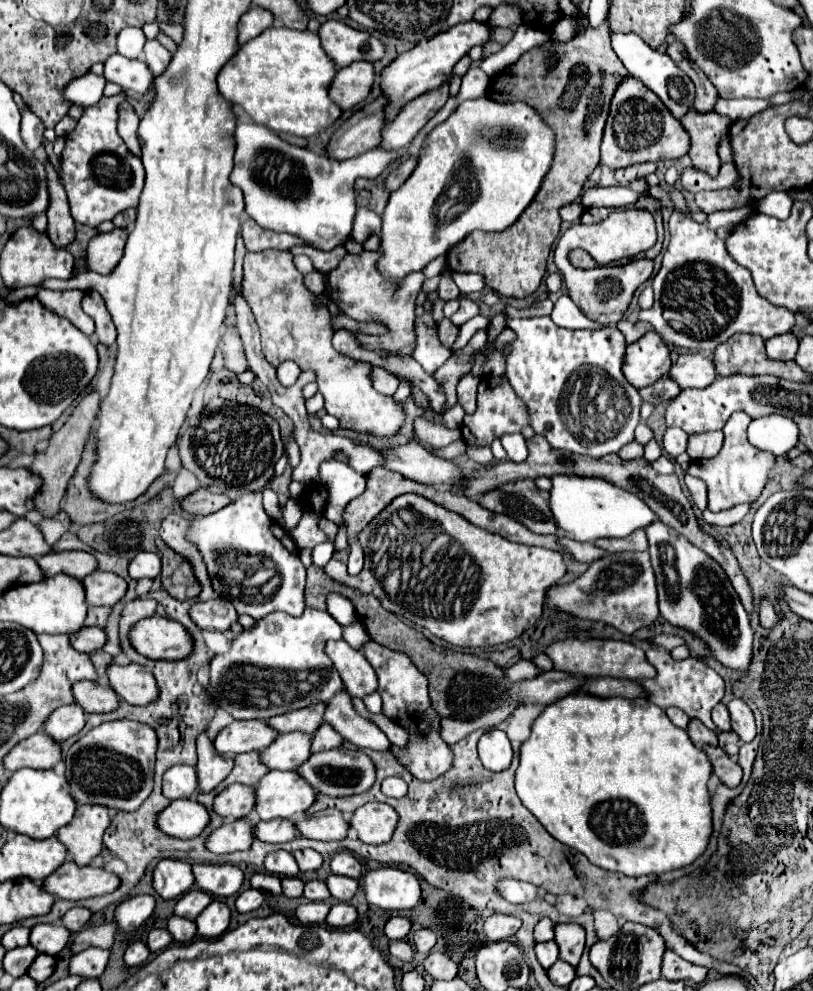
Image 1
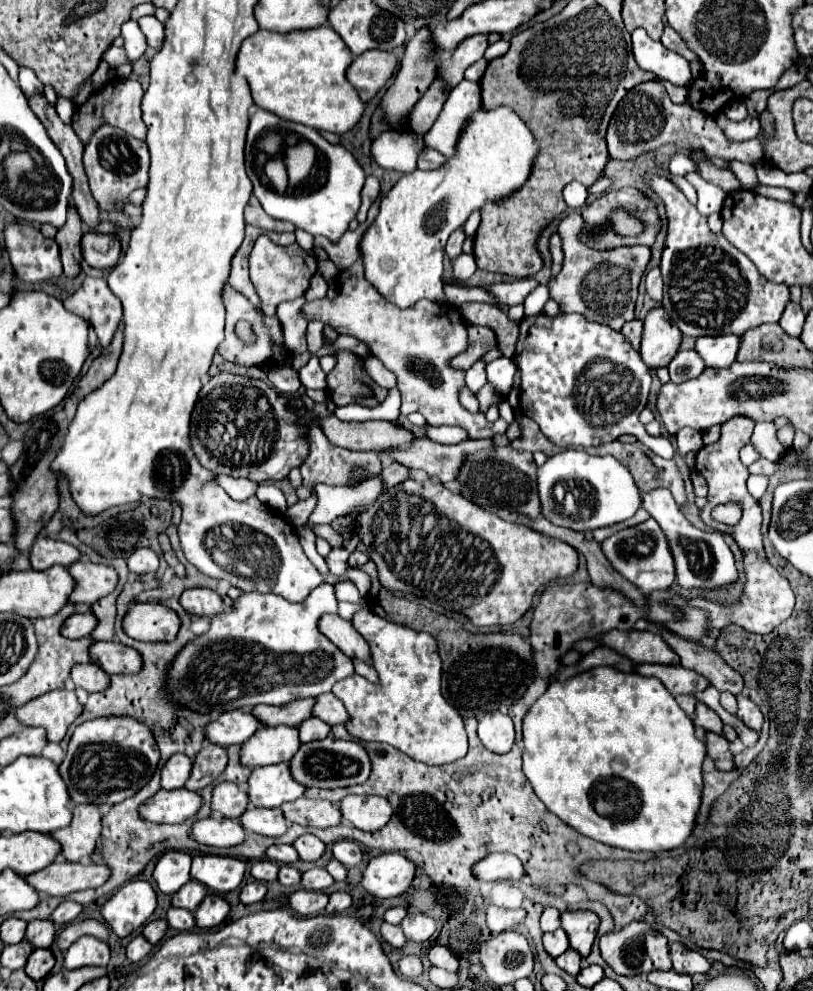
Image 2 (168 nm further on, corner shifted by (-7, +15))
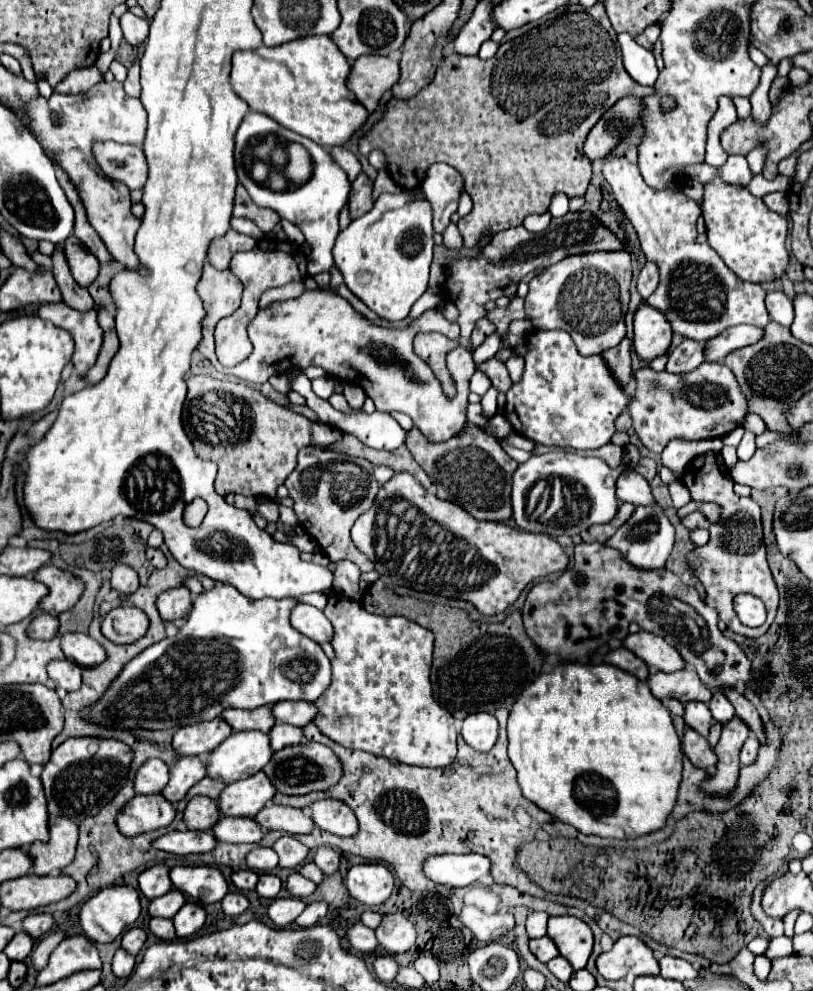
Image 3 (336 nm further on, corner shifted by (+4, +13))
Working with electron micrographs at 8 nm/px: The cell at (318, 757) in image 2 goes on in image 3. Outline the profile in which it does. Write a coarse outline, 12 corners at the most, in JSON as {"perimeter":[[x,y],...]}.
{"perimeter":[[320,743],[284,747],[264,767],[278,793],[306,795],[340,781]]}

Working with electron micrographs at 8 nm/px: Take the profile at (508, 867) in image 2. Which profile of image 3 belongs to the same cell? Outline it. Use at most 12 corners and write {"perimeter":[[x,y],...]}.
{"perimeter":[[430,855],[426,879],[468,887],[488,877],[484,855]]}

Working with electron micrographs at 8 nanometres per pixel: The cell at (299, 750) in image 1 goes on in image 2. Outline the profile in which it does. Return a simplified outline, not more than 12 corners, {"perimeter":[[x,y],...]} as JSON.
{"perimeter":[[263,727],[243,743],[241,763],[289,763],[299,729]]}

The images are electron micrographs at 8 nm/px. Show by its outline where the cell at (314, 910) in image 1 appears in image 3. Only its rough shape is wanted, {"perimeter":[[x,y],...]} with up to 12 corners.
{"perimeter":[[274,899],[266,915],[278,929],[306,909],[300,899]]}

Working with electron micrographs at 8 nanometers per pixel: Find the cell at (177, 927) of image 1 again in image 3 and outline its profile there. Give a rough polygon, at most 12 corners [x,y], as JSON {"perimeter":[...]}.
{"perimeter":[[150,919],[150,933],[162,941],[176,939],[170,919]]}

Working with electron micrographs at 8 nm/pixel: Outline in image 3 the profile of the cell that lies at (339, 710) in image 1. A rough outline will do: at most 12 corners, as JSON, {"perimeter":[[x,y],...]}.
{"perimeter":[[280,701],[272,707],[278,723],[304,727],[314,703]]}

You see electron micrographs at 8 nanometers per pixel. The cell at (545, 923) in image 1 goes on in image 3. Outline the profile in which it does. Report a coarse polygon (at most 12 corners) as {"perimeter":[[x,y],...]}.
{"perimeter":[[534,911],[526,919],[530,939],[546,935],[548,915]]}

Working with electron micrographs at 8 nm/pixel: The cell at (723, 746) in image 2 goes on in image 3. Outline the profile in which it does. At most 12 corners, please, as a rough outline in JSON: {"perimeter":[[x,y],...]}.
{"perimeter":[[694,729],[686,731],[682,747],[694,767],[710,769],[716,755]]}

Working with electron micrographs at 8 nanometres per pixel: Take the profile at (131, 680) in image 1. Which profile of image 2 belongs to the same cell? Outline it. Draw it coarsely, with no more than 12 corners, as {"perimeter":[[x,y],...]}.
{"perimeter":[[95,641],[91,661],[109,675],[133,675],[143,657],[117,641]]}

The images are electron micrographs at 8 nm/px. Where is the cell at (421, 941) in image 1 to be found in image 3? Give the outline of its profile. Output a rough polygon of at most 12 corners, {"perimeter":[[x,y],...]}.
{"perimeter":[[402,913],[382,917],[376,939],[396,955],[414,945],[416,929]]}

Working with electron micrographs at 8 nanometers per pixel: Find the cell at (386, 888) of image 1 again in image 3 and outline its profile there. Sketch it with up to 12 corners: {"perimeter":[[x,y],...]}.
{"perimeter":[[380,863],[354,865],[346,887],[356,901],[380,905],[394,877]]}

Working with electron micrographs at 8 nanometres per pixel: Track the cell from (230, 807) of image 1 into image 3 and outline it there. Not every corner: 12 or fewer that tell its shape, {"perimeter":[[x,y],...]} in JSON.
{"perimeter":[[192,797],[184,823],[208,831],[220,819],[214,799]]}

